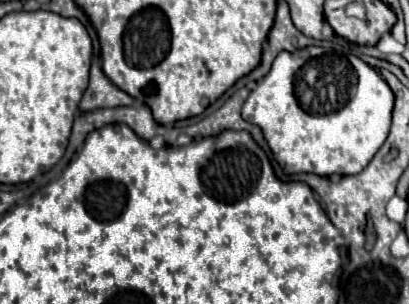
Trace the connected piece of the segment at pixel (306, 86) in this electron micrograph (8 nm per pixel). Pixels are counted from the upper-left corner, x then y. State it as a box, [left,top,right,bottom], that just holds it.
[243,46,393,176]

